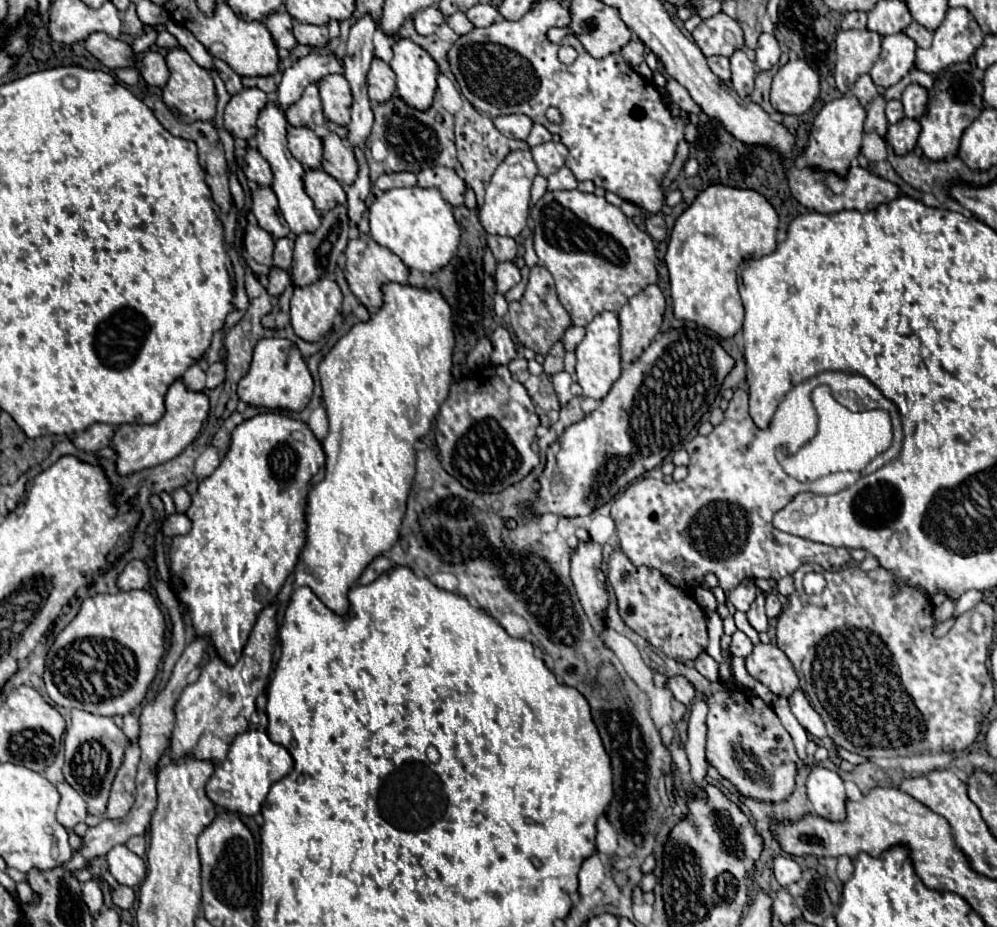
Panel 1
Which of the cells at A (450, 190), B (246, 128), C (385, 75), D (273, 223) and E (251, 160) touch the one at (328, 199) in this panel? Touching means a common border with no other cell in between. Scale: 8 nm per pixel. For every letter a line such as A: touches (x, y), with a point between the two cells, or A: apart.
A: apart
B: apart
C: apart
D: apart
E: apart

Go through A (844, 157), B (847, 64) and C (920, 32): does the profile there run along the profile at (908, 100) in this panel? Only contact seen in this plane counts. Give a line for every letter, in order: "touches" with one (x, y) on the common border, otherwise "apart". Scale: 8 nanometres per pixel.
A: apart
B: apart
C: apart

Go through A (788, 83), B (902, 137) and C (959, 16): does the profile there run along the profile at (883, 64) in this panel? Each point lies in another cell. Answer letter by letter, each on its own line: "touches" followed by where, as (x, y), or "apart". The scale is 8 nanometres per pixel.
A: apart
B: apart
C: touches (915, 56)

